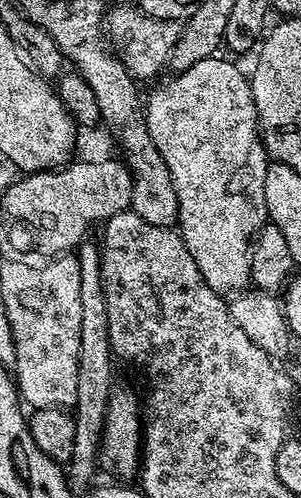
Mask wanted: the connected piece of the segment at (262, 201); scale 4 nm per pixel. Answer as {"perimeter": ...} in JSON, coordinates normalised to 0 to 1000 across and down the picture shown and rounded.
{"perimeter":[[[701,112],[664,120],[621,143],[598,143],[565,153],[542,173],[525,173],[498,189],[498,199],[478,205],[478,243],[492,257],[492,273],[505,273],[505,289],[518,289],[518,305],[545,313],[545,329],[558,329],[558,345],[571,353],[571,378],[585,378],[585,402],[591,404],[591,444],[585,460],[601,470],[625,506],[638,506],[638,522],[651,522],[651,538],[678,554],[691,578],[704,578],[721,590],[741,594],[774,592],[781,586],[801,586],[834,572],[831,564],[831,496],[837,480],[857,468],[857,456],[887,444],[884,428],[884,388],[877,369],[884,367],[884,337],[890,331],[890,311],[884,295],[870,289],[870,273],[857,249],[857,227],[850,209],[837,193],[827,155],[791,133],[774,133],[761,124],[761,114]]]}

